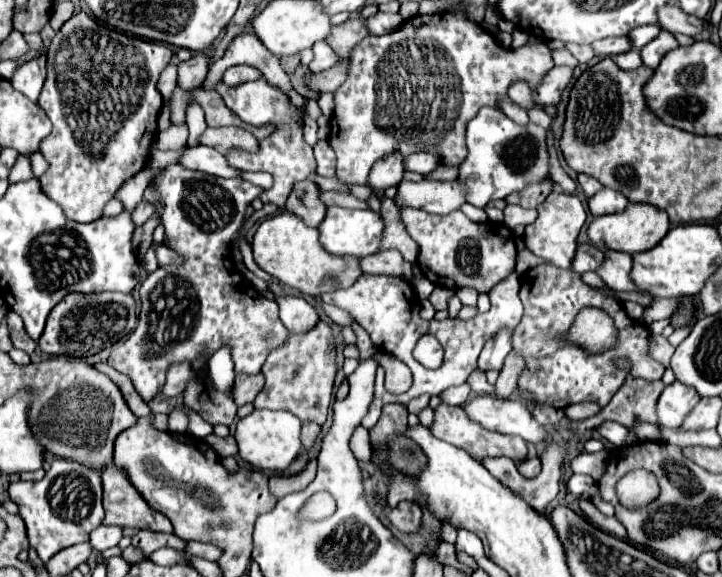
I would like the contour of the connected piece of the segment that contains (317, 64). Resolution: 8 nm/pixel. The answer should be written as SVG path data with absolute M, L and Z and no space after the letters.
M317 42L313 46L313 52L315 52L315 58L313 62L309 64L309 70L311 72L321 72L321 70L327 70L327 68L333 68L337 62L339 62L339 56L333 52L333 48L325 42Z

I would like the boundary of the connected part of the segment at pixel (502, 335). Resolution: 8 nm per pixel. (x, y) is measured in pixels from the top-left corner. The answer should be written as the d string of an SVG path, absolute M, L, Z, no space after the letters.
M499 332L493 340L489 340L489 344L485 344L479 360L477 360L477 368L481 372L487 370L501 370L505 356L511 350L511 332Z

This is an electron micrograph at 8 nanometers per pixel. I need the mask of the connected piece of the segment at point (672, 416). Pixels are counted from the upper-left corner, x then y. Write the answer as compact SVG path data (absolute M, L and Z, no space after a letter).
M679 380L665 386L659 402L657 402L657 416L659 424L669 428L679 428L685 416L693 410L701 396L693 386L685 386Z

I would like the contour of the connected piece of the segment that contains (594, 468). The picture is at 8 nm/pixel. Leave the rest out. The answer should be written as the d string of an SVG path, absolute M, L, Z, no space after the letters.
M581 452L579 456L575 456L571 460L571 470L575 474L589 474L593 476L595 480L599 480L603 476L603 470L605 470L605 462L607 462L607 452L595 452L595 454L587 454L587 452Z

